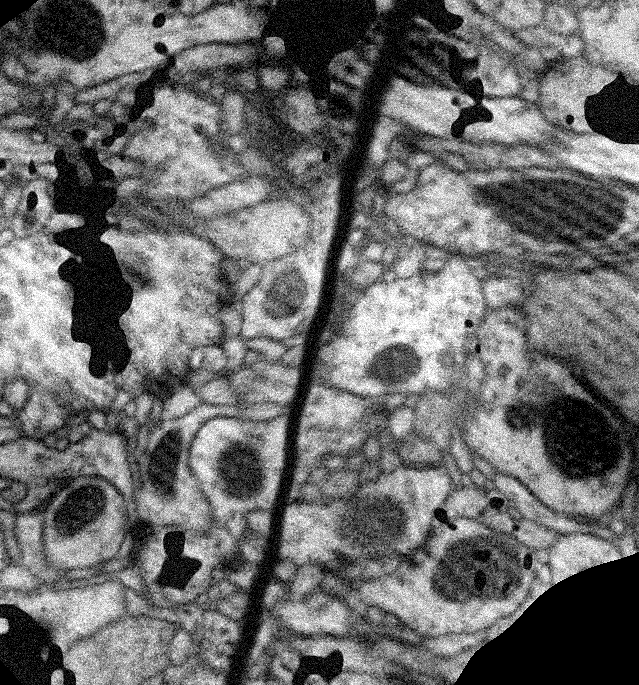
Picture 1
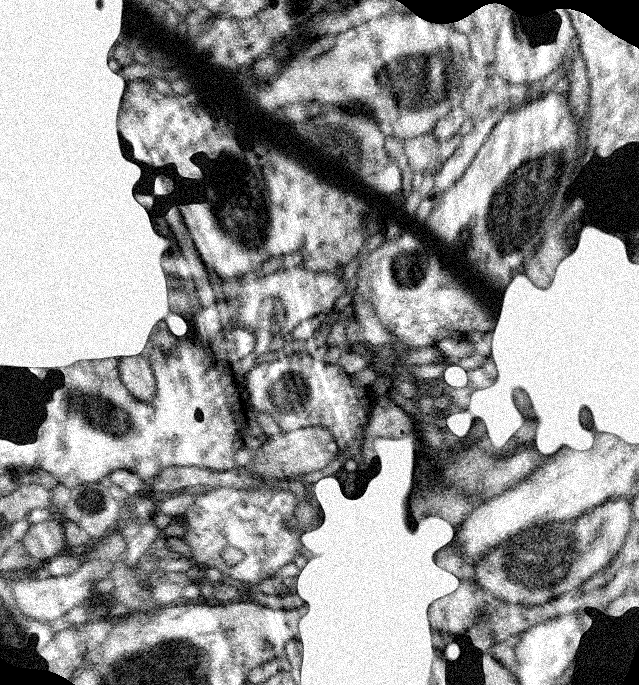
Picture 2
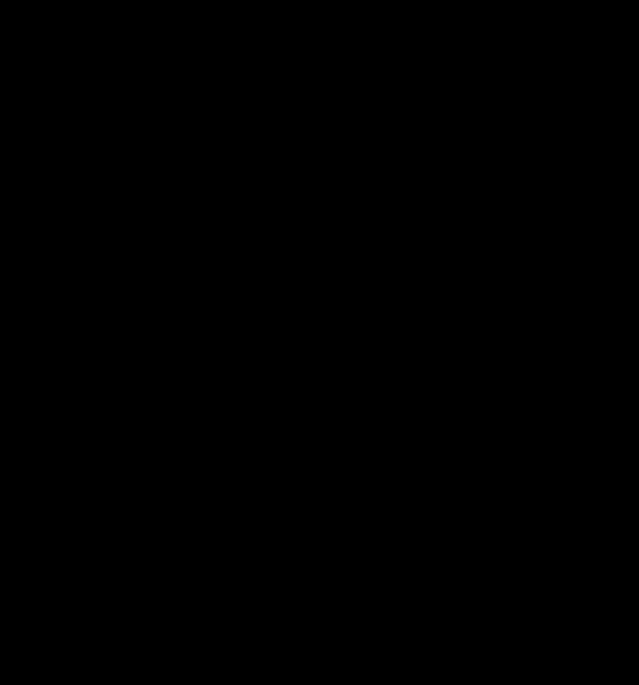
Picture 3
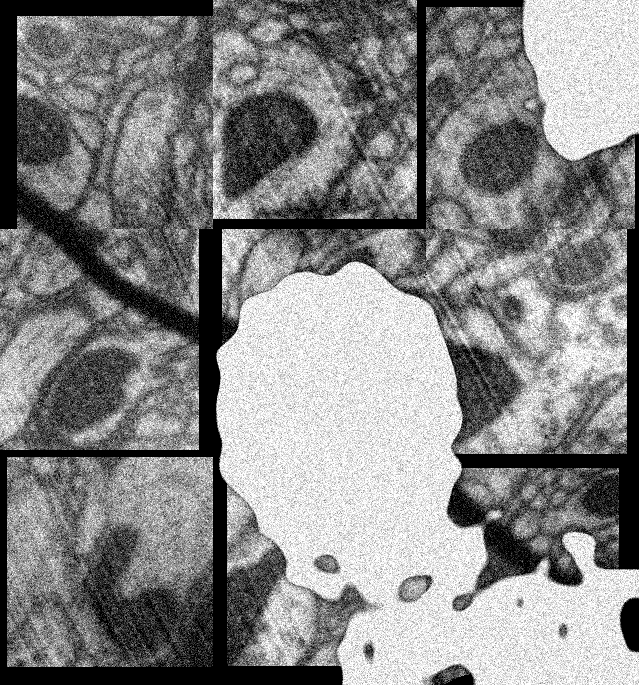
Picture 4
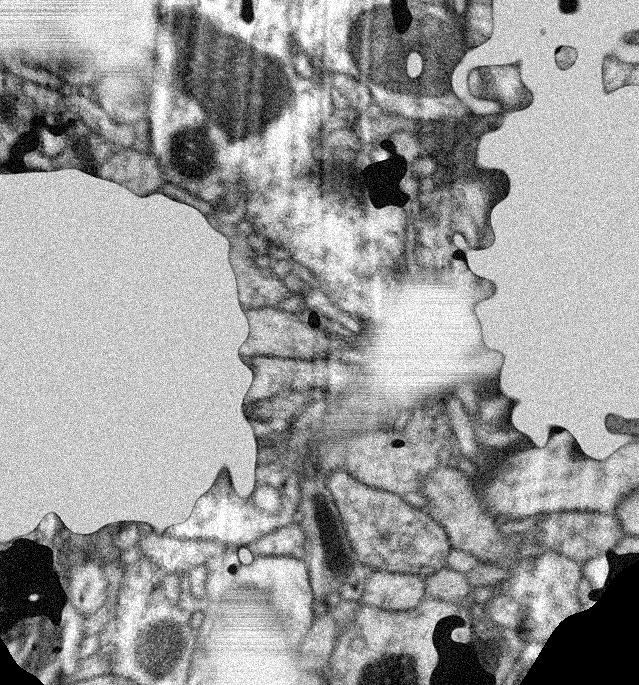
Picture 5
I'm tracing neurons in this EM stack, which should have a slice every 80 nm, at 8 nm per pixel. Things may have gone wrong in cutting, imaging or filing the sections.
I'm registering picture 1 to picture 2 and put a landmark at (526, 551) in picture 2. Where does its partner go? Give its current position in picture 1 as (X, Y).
(413, 70)

